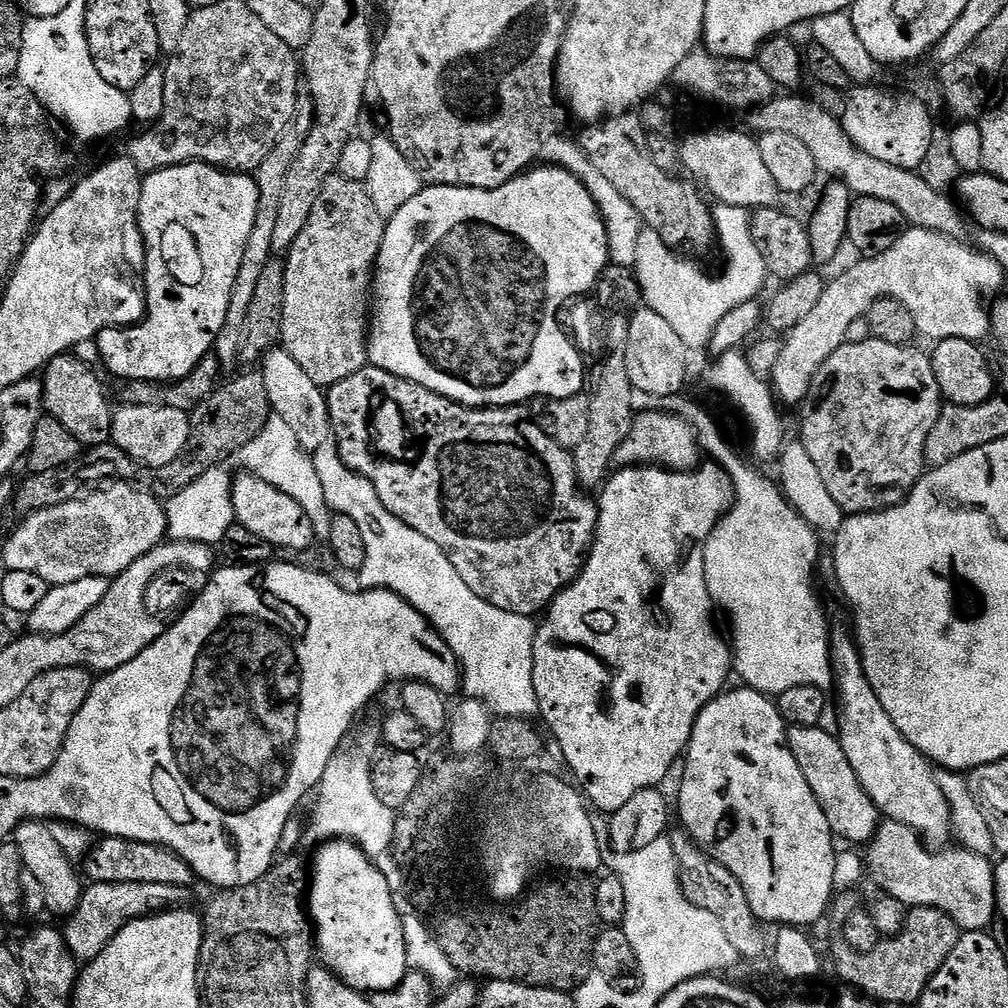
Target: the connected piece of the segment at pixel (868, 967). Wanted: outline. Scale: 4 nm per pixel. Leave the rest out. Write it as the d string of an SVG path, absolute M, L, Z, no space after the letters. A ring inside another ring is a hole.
M914 908L897 936L881 939L869 952L859 952L850 942L846 948L830 948L830 958L836 972L857 993L867 994L877 1002L912 1004L919 1001L930 978L938 974L944 956L944 919L947 915L937 908Z

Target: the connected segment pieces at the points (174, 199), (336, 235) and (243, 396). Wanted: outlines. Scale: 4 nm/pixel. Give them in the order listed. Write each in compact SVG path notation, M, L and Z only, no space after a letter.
M195 162L191 164L179 164L173 168L160 168L156 172L149 172L143 177L143 184L141 186L141 204L140 204L140 232L144 236L144 243L146 245L146 251L144 254L144 290L146 293L146 315L141 319L139 324L133 324L126 328L104 328L100 331L99 336L94 341L94 347L100 351L100 356L104 359L104 364L113 372L116 376L121 376L121 381L127 382L131 380L152 380L171 382L186 378L194 370L200 362L203 361L216 347L216 339L220 337L220 332L224 329L224 323L226 322L226 314L228 313L228 307L230 306L230 298L232 297L232 291L234 290L234 282L238 278L238 270L242 266L242 260L246 254L246 244L250 242L250 234L254 230L256 225L256 215L258 214L258 204L260 202L260 187L256 185L255 179L248 174L237 174L227 170L221 170L212 167L211 164L197 164Z
M333 174L322 186L322 190L318 194L318 202L314 202L314 210L310 210L310 219L306 222L302 234L298 234L298 238L292 243L292 249L286 253L288 264L286 263L284 268L284 299L282 301L284 309L282 310L282 318L278 321L280 339L283 348L294 358L294 362L298 362L298 366L302 366L302 370L306 370L306 374L310 374L310 378L314 378L316 384L321 386L337 384L354 374L358 374L369 363L370 293L374 288L374 269L380 247L384 241L385 223L386 218L382 214L378 214L378 206L374 206L372 195L369 194L367 187L361 181L348 180L341 174Z
M263 371L248 372L229 384L221 383L205 403L190 413L192 417L192 439L187 452L182 453L165 468L157 468L151 473L150 491L157 498L171 498L186 490L190 482L202 478L206 470L221 467L235 457L250 441L263 430L268 417L273 415L272 403L266 392Z

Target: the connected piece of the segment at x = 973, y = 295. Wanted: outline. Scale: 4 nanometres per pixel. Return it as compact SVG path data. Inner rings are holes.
M909 227L902 234L902 238L898 238L898 242L890 246L890 250L860 258L860 261L849 272L842 273L837 280L829 279L824 285L822 298L818 298L818 303L814 305L814 310L810 310L810 315L802 318L802 322L798 322L798 326L794 326L783 337L784 345L776 356L776 365L773 368L771 365L770 384L779 403L803 405L804 399L808 397L810 386L818 370L826 362L826 358L830 358L834 350L843 346L849 339L848 331L859 320L861 323L867 317L870 306L874 306L874 302L879 300L897 300L907 312L918 318L919 335L929 336L932 342L946 338L983 341L983 336L987 337L990 332L990 312L986 304L984 308L984 296L996 298L1005 291L1006 273L994 257L975 247L967 248L966 245L964 240L955 240L925 228Z

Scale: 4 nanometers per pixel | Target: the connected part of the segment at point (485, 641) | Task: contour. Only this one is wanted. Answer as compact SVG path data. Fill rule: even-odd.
M319 459L316 469L328 508L352 518L362 531L366 562L358 573L360 586L396 592L429 619L454 650L462 669L463 691L468 691L465 693L471 699L487 704L497 717L535 717L540 711L540 700L534 690L537 621L502 610L474 593L442 548L386 510L373 484L357 475L343 459Z

